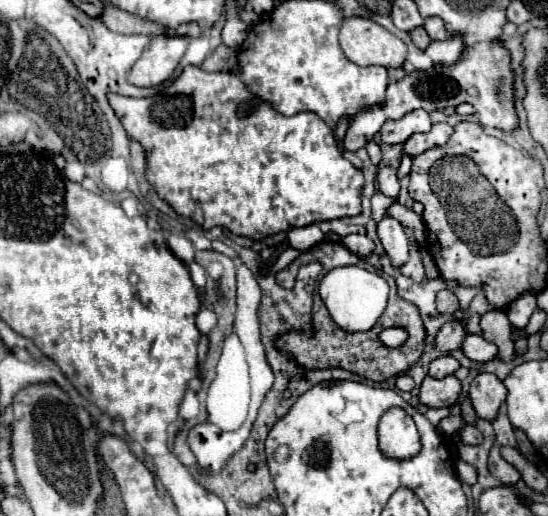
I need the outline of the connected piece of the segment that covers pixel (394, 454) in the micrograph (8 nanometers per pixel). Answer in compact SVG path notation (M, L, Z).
M391 408L379 422L379 448L391 460L409 460L421 452L415 422L403 408Z

